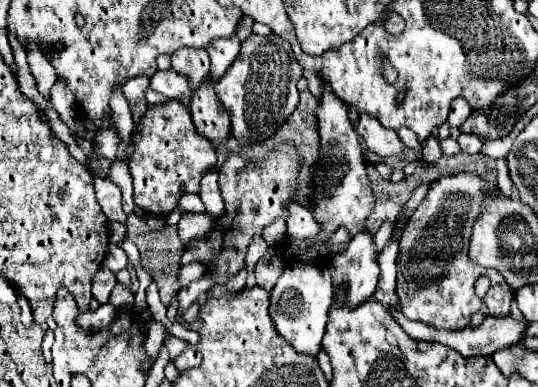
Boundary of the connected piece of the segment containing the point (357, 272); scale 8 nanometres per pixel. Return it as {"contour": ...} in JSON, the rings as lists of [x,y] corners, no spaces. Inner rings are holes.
{"contour":[[[365,229],[363,233],[357,233],[351,243],[347,245],[345,253],[331,259],[331,275],[335,291],[341,283],[347,283],[347,303],[359,305],[361,301],[367,301],[375,285],[379,283],[379,263],[377,263],[377,245],[373,239],[373,233]]]}

